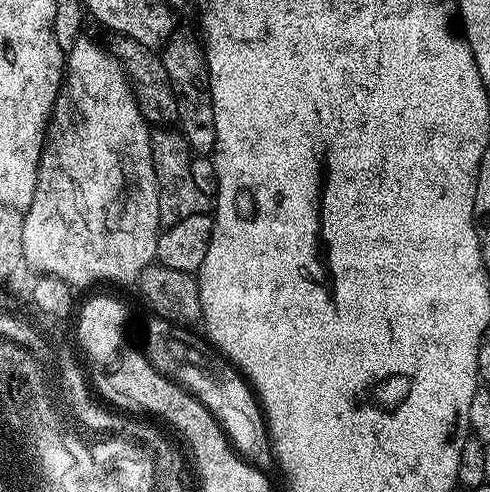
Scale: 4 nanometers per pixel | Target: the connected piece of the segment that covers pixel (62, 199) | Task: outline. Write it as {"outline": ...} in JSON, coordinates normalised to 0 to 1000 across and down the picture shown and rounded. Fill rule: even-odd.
{"outline":[[[180,71],[165,73],[149,100],[137,102],[135,130],[131,134],[131,161],[122,169],[122,191],[106,220],[106,236],[98,242],[98,260],[90,272],[90,305],[82,309],[78,356],[69,380],[69,400],[47,427],[49,459],[45,461],[45,518],[47,537],[59,539],[73,559],[96,559],[127,567],[135,577],[161,583],[161,579],[188,579],[194,571],[269,571],[284,565],[288,551],[300,539],[318,530],[318,504],[331,472],[327,439],[322,437],[322,396],[327,382],[318,370],[314,323],[310,321],[310,272],[302,246],[278,207],[278,193],[269,185],[269,167],[253,150],[253,140],[227,104],[204,91],[194,91]]]}

